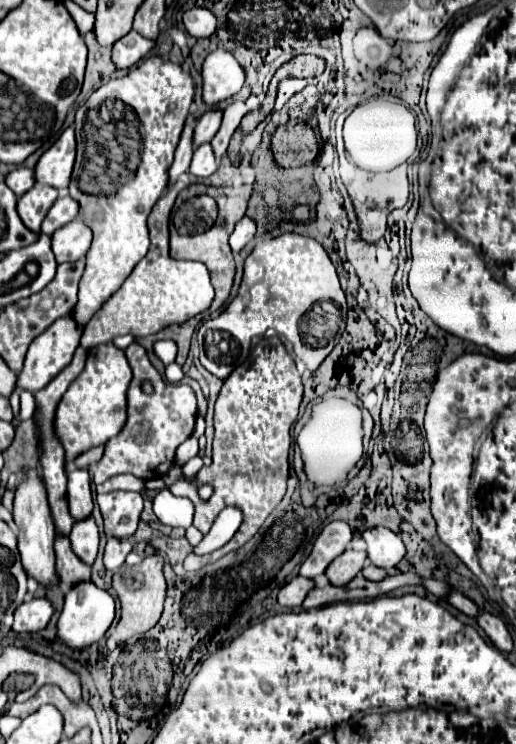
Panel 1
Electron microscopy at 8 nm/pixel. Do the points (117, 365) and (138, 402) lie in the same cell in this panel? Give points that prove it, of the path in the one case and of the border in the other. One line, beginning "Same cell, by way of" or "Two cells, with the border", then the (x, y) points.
Two cells, with the border (105, 446), (112, 437), (120, 434), (127, 421), (127, 394), (132, 382), (133, 373), (125, 350)

